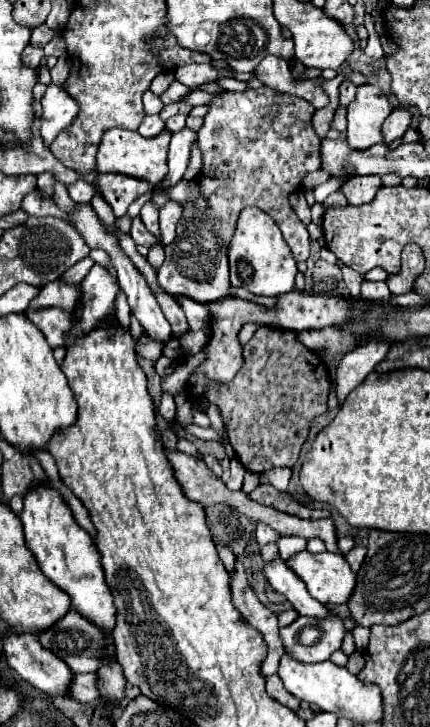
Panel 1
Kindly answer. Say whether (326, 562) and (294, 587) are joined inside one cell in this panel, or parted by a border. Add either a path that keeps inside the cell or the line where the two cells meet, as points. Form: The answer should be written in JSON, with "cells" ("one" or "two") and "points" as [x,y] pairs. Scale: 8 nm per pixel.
{"cells":"two","points":[[286,561],[286,564],[304,580],[308,592],[326,606]]}

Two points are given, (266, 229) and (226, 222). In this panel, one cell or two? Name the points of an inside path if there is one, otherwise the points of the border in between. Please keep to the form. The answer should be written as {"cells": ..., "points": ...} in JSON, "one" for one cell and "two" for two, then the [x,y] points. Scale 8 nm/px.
{"cells":"two","points":[[231,285],[229,279],[230,244],[237,228],[238,218],[247,207],[258,207],[274,219],[297,263]]}

